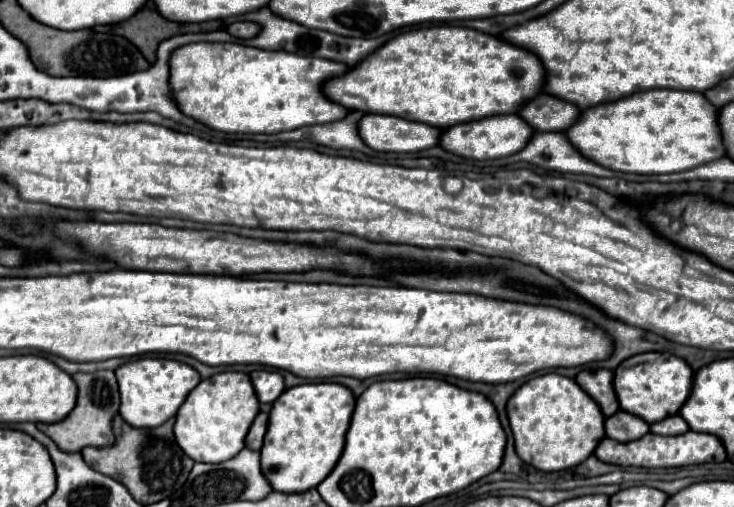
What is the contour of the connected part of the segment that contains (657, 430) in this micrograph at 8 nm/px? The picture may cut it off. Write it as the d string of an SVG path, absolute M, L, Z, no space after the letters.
M678 414L668 416L668 418L660 420L660 422L650 424L650 432L652 432L652 434L666 434L666 436L674 436L674 434L682 434L682 432L688 432L688 430L690 430L688 424L686 424Z

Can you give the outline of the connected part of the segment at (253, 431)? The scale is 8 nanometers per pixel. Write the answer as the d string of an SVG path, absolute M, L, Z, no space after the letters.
M260 412L256 416L256 420L252 422L248 434L246 434L246 440L244 440L246 448L250 448L250 450L260 450L262 448L262 438L266 434L266 426L268 426L268 414Z

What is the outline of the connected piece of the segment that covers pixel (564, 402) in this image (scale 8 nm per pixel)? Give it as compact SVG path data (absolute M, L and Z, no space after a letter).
M542 374L524 382L506 404L516 454L542 472L556 472L584 462L604 438L604 416L576 380Z

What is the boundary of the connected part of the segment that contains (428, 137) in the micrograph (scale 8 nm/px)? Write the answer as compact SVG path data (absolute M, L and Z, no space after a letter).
M366 114L360 120L360 136L380 152L422 152L440 144L442 130L398 116Z

